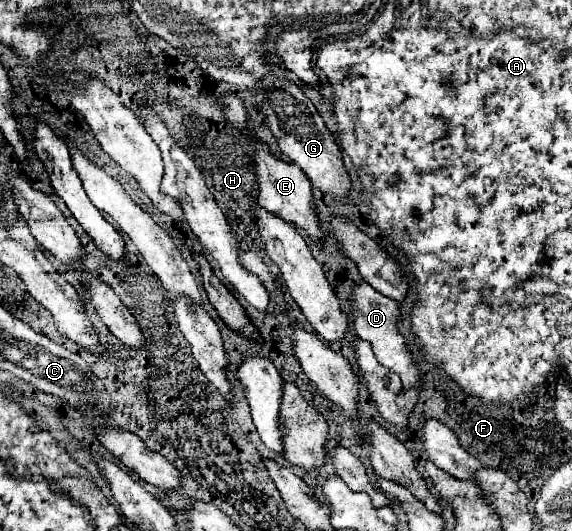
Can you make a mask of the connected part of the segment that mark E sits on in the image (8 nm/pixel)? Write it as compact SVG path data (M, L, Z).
M253 142L253 150L255 150L255 170L257 170L257 182L259 182L259 196L257 202L277 214L279 218L303 228L307 232L307 236L317 244L323 246L323 228L319 224L317 218L317 210L315 210L315 202L313 202L313 192L311 192L311 180L301 172L301 168L297 166L289 166L283 160L275 158L265 144Z

